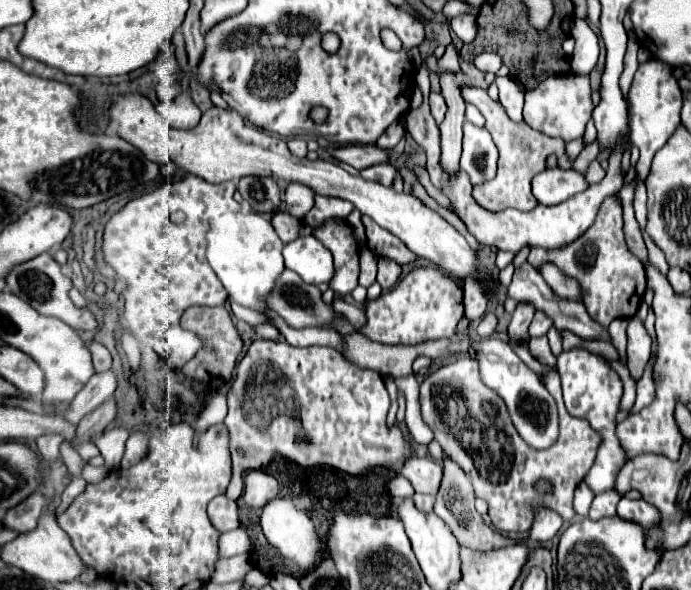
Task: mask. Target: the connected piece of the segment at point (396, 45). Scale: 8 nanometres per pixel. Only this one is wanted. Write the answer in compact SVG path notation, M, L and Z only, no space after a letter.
M383 29L380 32L380 36L381 36L381 40L382 40L384 46L386 46L386 48L388 48L389 50L393 50L393 51L401 50L401 48L402 48L401 41L392 30Z

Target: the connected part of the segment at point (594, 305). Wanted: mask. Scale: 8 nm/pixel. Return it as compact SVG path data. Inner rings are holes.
M612 194L608 200L600 204L594 226L590 226L582 234L582 238L572 242L570 252L568 246L560 250L534 248L530 250L528 262L536 266L536 270L540 270L544 264L554 264L560 268L560 272L578 280L582 304L600 326L608 326L616 318L632 318L642 304L640 300L646 290L644 264L626 248L622 236L622 208L620 208L618 194ZM604 244L606 248L600 248Z

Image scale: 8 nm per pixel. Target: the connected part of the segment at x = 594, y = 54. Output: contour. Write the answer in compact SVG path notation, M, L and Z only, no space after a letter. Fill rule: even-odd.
M576 18L572 24L572 36L576 40L576 48L572 54L572 72L576 74L590 74L598 60L598 38L586 24L586 20Z

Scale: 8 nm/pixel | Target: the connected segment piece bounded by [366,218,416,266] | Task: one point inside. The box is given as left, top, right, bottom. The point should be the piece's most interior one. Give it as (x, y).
(381, 241)

